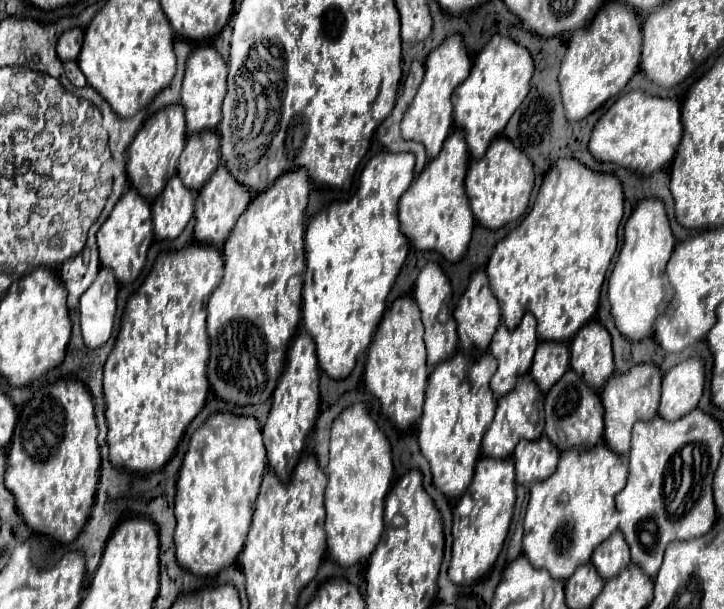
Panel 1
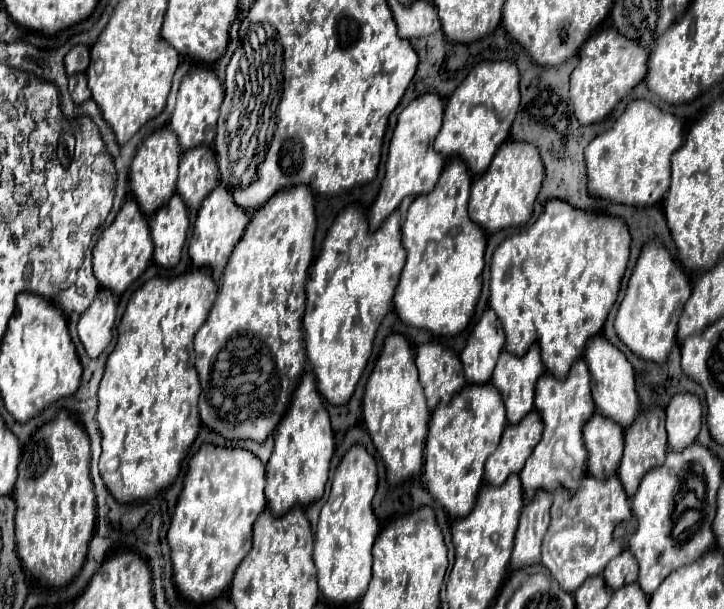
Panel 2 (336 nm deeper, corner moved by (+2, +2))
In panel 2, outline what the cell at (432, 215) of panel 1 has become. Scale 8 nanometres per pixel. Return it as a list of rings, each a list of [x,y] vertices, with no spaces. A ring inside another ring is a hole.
[[[451,158],[435,188],[413,200],[401,226],[407,262],[393,296],[393,306],[405,324],[441,336],[455,336],[469,324],[481,294],[485,232],[467,216],[469,186],[469,168],[461,158]]]

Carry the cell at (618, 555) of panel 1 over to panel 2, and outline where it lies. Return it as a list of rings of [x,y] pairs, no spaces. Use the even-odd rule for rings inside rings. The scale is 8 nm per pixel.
[[[629,550],[621,552],[617,558],[613,558],[613,562],[609,562],[609,566],[603,570],[603,578],[605,582],[617,590],[621,586],[625,586],[627,582],[635,582],[637,580],[637,560],[633,558],[633,554]]]

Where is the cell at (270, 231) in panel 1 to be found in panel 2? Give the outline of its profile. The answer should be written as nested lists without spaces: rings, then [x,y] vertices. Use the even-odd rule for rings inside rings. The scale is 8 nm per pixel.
[[[293,186],[273,194],[273,198],[253,214],[241,242],[237,242],[223,270],[217,300],[205,324],[195,334],[195,368],[203,388],[199,398],[201,420],[227,440],[251,438],[263,442],[283,418],[297,390],[305,364],[301,318],[305,312],[305,280],[313,260],[313,238],[315,206],[311,190],[307,186]]]

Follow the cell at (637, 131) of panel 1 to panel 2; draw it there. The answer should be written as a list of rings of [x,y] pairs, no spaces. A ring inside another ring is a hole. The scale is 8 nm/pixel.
[[[631,100],[625,112],[615,120],[615,124],[593,138],[585,148],[585,166],[587,166],[587,186],[589,194],[607,198],[611,202],[627,204],[627,206],[653,206],[657,204],[669,190],[671,178],[671,154],[683,144],[685,126],[675,114],[663,112],[647,100]]]

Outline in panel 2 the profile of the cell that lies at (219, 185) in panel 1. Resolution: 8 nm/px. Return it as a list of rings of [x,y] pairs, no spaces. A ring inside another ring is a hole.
[[[217,186],[201,204],[193,228],[193,238],[189,242],[189,256],[193,260],[193,266],[197,268],[209,268],[213,274],[223,272],[235,244],[241,240],[245,228],[249,224],[249,216],[245,210],[241,210],[233,198],[229,198],[229,190],[225,186]]]

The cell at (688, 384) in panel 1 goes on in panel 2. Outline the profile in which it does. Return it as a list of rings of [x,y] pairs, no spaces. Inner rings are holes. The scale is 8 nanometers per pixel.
[[[679,392],[675,394],[667,408],[667,444],[673,450],[683,450],[689,446],[701,428],[701,400],[691,392]]]

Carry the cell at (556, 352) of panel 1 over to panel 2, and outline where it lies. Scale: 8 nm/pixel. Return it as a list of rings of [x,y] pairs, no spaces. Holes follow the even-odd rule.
[[[577,360],[565,378],[555,378],[553,374],[545,372],[537,380],[535,410],[539,410],[539,414],[543,416],[545,432],[543,432],[541,442],[529,456],[525,468],[519,472],[523,490],[531,496],[539,488],[553,490],[553,488],[565,486],[569,490],[575,490],[579,486],[581,476],[585,476],[587,472],[585,468],[587,452],[581,440],[581,426],[595,412],[595,404],[593,404],[591,388],[589,388],[589,370],[587,370],[585,360]]]

